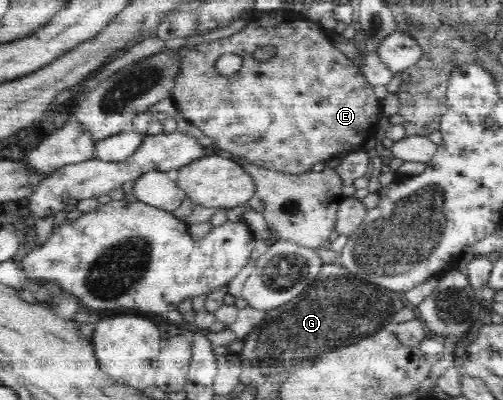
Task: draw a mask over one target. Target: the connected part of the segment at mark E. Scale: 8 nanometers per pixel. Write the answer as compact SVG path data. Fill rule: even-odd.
M251 17L251 21L245 25L239 32L221 39L211 41L210 43L202 43L193 46L183 58L181 58L181 66L179 66L179 74L175 78L175 86L173 86L173 92L171 97L175 101L177 108L181 111L181 114L186 120L195 124L205 136L213 138L214 148L213 150L225 153L226 155L236 155L246 158L251 164L263 167L271 170L272 168L287 174L298 175L303 172L311 171L311 168L317 162L324 162L329 160L334 155L340 152L349 152L349 150L360 150L365 142L373 137L378 130L379 115L382 112L381 101L377 99L373 86L367 82L367 79L360 73L358 65L355 65L350 61L341 51L334 46L331 46L327 40L325 40L325 34L321 32L322 27L315 21L309 19L297 20L297 22L285 22L285 24L279 24L279 26L271 26L269 24L269 18L267 22L263 24L263 20L255 20ZM275 46L277 54L265 62L259 62L253 58L253 52L259 47ZM223 54L238 54L242 58L242 66L240 70L231 76L221 75L215 68L215 62Z

